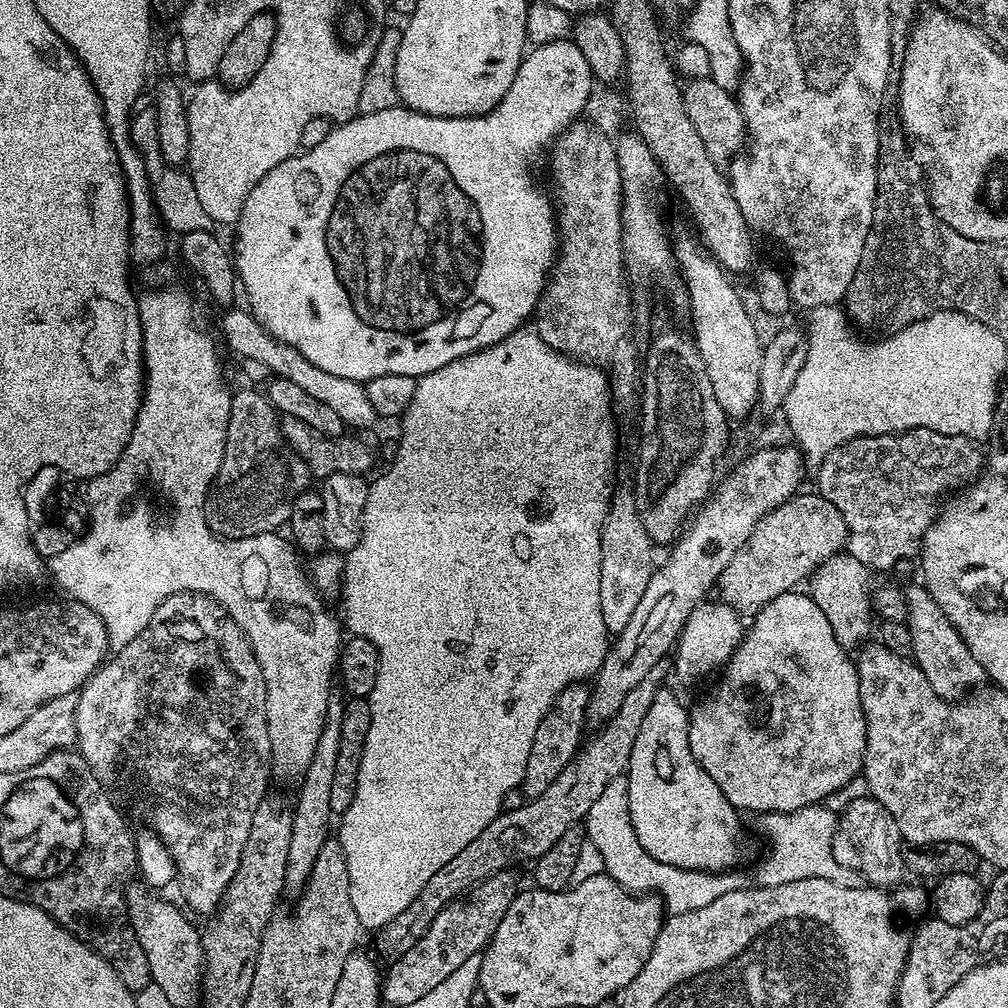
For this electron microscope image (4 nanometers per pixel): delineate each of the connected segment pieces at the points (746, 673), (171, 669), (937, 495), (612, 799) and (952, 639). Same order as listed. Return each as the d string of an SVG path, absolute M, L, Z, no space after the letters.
M800 590L782 594L778 598L774 598L774 602L767 604L761 612L755 613L753 620L756 621L747 625L744 639L736 648L736 653L724 665L722 669L724 677L721 678L720 685L713 690L712 696L706 697L696 709L694 707L691 709L688 718L690 750L696 761L702 766L702 770L706 770L706 774L710 774L710 778L714 778L714 782L718 784L718 790L722 790L722 794L726 794L728 801L737 810L743 810L745 813L747 813L746 811L753 812L753 814L793 812L799 808L823 802L830 794L834 794L834 790L846 786L846 782L861 775L866 754L866 730L864 710L860 705L860 678L856 672L853 657L851 659L844 653L845 645L811 595L803 596Z
M179 592L179 593L178 593L178 594L174 594L174 595L173 595L173 596L171 596L171 597L170 597L170 598L166 598L166 599L165 599L165 600L163 600L163 601L162 601L162 603L161 603L161 604L159 604L159 605L158 605L158 607L157 607L157 608L156 608L156 609L155 609L155 610L154 610L154 614L150 614L150 620L149 620L149 621L148 621L148 622L146 622L146 624L147 624L147 626L148 626L148 630L147 630L147 631L146 631L146 632L144 632L144 634L143 634L143 635L142 635L142 636L137 636L137 637L135 637L135 638L133 638L133 640L131 640L131 642L129 642L129 644L127 644L127 646L126 646L126 647L124 647L124 648L121 648L121 649L119 649L119 651L117 651L117 652L116 652L116 653L115 653L115 655L116 655L116 657L114 657L114 658L113 658L113 660L112 660L112 657L111 657L111 658L108 658L108 659L105 659L105 661L104 661L104 663L103 663L103 664L101 664L101 665L100 665L100 667L99 667L99 668L97 668L97 669L96 669L96 671L95 671L95 672L93 672L93 673L92 673L92 675L91 675L91 676L89 676L89 678L88 678L88 681L87 681L87 682L86 682L86 683L84 683L84 687L83 687L83 688L81 688L81 689L79 689L79 692L78 692L78 695L77 695L77 696L76 696L76 697L75 697L75 701L76 701L76 743L75 743L75 747L76 747L76 748L77 748L77 749L78 749L78 751L79 751L79 754L80 754L80 756L81 756L81 757L82 757L82 758L84 758L84 759L85 759L85 762L86 762L86 764L87 764L87 766L88 766L88 771L89 771L89 773L91 773L91 775L92 775L92 776L94 776L94 777L95 777L95 778L96 778L96 780L98 780L98 781L99 781L99 782L100 782L100 784L102 784L102 785L103 785L103 786L104 786L104 788L106 788L106 789L108 789L108 790L115 790L115 791L116 791L116 792L117 792L117 793L119 793L119 792L120 792L120 791L122 791L122 789L123 789L123 788L132 788L132 796L136 796L136 800L135 800L135 801L134 801L134 802L133 802L133 804L132 804L132 805L131 805L131 806L130 806L130 812L133 812L133 814L134 814L134 815L136 815L136 816L141 816L141 818L142 818L142 819L144 819L144 820L145 820L145 822L146 822L146 823L148 823L148 824L145 824L145 825L147 825L147 827L148 827L148 828L149 828L149 829L151 829L151 831L153 831L153 832L155 832L155 834L156 834L156 836L157 836L157 837L158 837L158 838L159 838L159 840L160 840L160 841L161 841L161 842L163 842L163 844L164 844L164 846L165 846L165 848L167 848L167 849L168 849L168 853L169 853L169 854L171 854L171 855L172 855L172 862L173 862L173 865L174 865L174 876L175 876L175 879L176 879L176 880L177 880L177 881L178 881L178 884L179 884L179 880L180 880L180 888L181 888L181 890L182 890L182 891L184 891L184 900L185 900L185 902L186 902L186 903L188 903L188 904L189 904L189 906L190 906L190 907L192 907L192 908L193 908L193 910L194 910L194 911L196 911L196 912L197 912L197 914L198 914L198 915L200 915L200 916L204 916L204 917L203 917L203 918L208 918L208 917L211 917L211 916L212 916L212 915L213 915L213 913L215 913L215 911L216 911L216 909L217 909L217 908L219 908L219 906L220 906L220 902L221 902L221 900L223 900L223 899L224 899L224 892L225 892L225 891L226 891L226 890L227 890L227 888L228 888L228 887L229 887L229 886L230 886L230 878L234 878L234 870L238 870L238 858L242 858L242 846L246 846L246 834L250 834L250 818L251 818L251 817L252 817L252 815L253 815L253 814L254 814L254 810L255 810L255 809L256 809L256 807L257 807L257 806L258 806L258 802L259 802L259 801L260 801L260 799L262 799L262 797L264 797L264 796L265 796L265 794L266 794L266 791L267 791L267 790L268 790L268 789L269 789L269 788L267 788L267 786L268 786L268 772L269 772L269 776L270 776L270 769L271 769L271 768L272 768L272 747L271 747L271 746L270 746L270 734L269 734L269 733L268 733L268 723L267 723L267 722L266 722L266 686L265 686L265 685L264 685L264 679L263 679L263 678L262 678L262 670L261 670L261 669L260 669L260 667L259 667L259 666L258 666L258 658L257 658L257 657L256 657L256 655L255 655L255 654L254 654L254 650L253 650L253 649L252 649L252 648L251 648L251 646L250 646L250 642L249 642L249 641L248 641L248 639L247 639L247 638L246 638L246 634L245 634L245 633L244 633L244 631L242 631L242 630L241 630L241 628L240 628L240 627L239 627L239 626L238 626L238 625L237 625L237 624L236 624L236 623L235 623L235 622L233 622L233 620L232 620L232 619L231 619L231 618L230 618L230 617L229 617L229 616L228 616L228 613L227 613L227 612L225 612L225 611L224 611L224 609L223 609L223 608L221 608L221 607L220 607L220 605L219 605L219 604L217 604L217 603L216 603L216 601L214 601L214 600L211 600L211 599L210 599L210 597L209 597L209 596L203 596L203 595L202 595L202 593L200 593L200 592Z
M911 428L882 436L855 436L830 450L822 466L815 469L815 487L819 495L838 506L846 522L847 555L868 570L892 568L899 560L913 559L945 497L979 477L986 464L980 448L966 436Z
M627 775L610 782L606 795L598 798L598 802L590 807L588 815L582 820L582 828L587 839L600 850L607 875L618 881L628 892L659 896L665 909L673 916L686 914L690 910L702 910L702 906L710 906L710 902L722 898L722 894L730 894L730 890L749 887L749 877L747 880L740 870L699 872L666 866L658 862L658 858L650 858L650 854L642 850L642 842L638 842L638 834L634 834L634 826L630 822Z
M908 588L906 593L910 605L910 615L906 623L912 631L911 655L916 665L926 674L926 680L930 682L930 686L934 686L934 690L943 700L956 702L967 697L970 690L985 683L984 667L976 661L974 654L970 654L963 636L950 622L950 618L942 614L942 606L934 602L927 588Z

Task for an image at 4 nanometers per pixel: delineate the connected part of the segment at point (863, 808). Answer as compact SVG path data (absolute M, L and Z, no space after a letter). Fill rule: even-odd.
M871 794L854 798L854 802L839 813L834 834L834 858L838 858L842 866L850 866L850 870L858 873L869 885L888 890L903 881L900 879L904 876L904 868L906 872L906 856L904 860L900 847L898 822L894 822L890 810Z

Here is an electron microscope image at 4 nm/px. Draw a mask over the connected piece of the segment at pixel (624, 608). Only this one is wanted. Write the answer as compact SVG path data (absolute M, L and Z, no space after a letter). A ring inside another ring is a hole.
M617 491L610 501L604 524L600 527L600 581L598 582L598 598L602 598L602 622L606 622L609 633L620 632L626 622L634 614L634 606L642 602L642 594L646 594L646 586L654 571L652 564L652 548L654 541L648 537L648 532L642 526L640 513L636 510L636 498L631 491Z

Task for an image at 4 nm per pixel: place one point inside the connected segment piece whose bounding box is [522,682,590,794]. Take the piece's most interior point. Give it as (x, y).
(557, 741)

